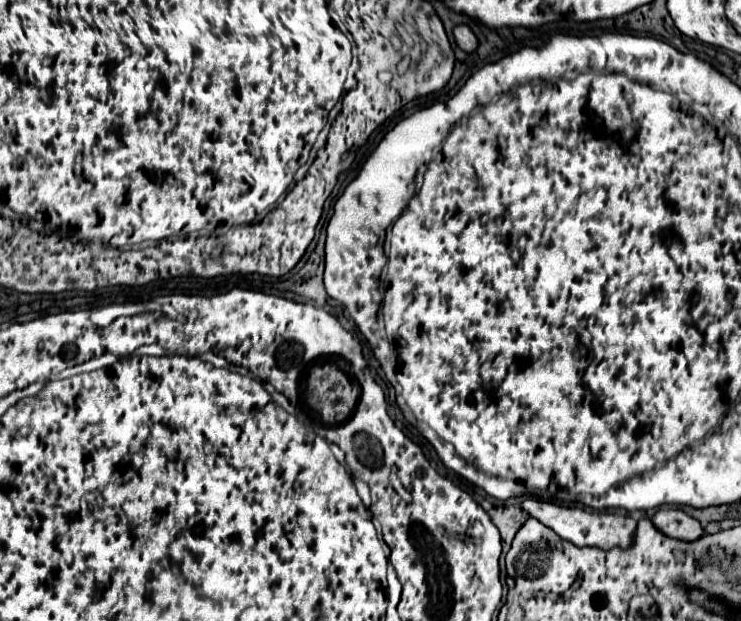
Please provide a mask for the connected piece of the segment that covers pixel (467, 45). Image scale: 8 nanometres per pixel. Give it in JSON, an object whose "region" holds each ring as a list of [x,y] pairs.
{"region":[[[459,25],[453,29],[453,37],[455,37],[455,43],[459,49],[463,49],[465,53],[471,53],[475,51],[477,47],[477,37],[471,33],[471,29],[467,25]]]}

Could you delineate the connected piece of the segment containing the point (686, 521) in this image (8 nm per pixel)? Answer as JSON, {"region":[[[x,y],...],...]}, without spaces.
{"region":[[[661,509],[651,519],[657,529],[661,529],[665,535],[669,535],[673,539],[697,541],[699,537],[705,535],[703,525],[697,519],[693,519],[691,515],[683,513],[681,509]]]}

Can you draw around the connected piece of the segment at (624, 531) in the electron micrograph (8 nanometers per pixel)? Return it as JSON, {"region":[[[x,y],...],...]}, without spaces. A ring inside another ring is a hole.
{"region":[[[529,497],[521,503],[521,507],[535,519],[539,519],[543,525],[551,527],[561,539],[571,541],[577,547],[599,547],[599,549],[629,549],[635,541],[637,521],[625,513],[609,513],[609,511],[593,511],[585,507],[563,507],[549,501],[539,501],[535,497]]]}

